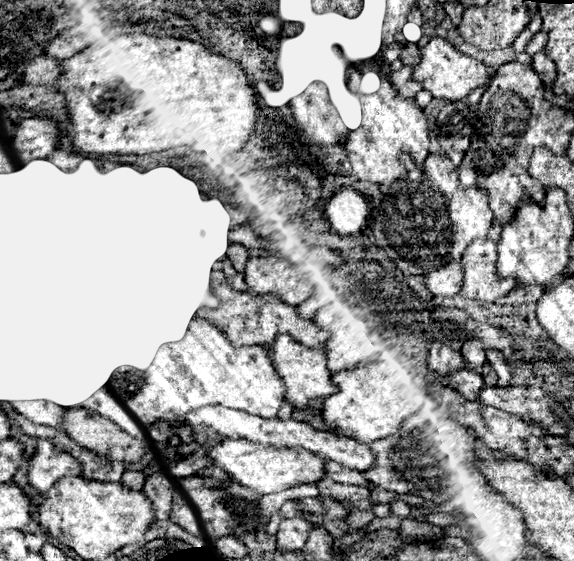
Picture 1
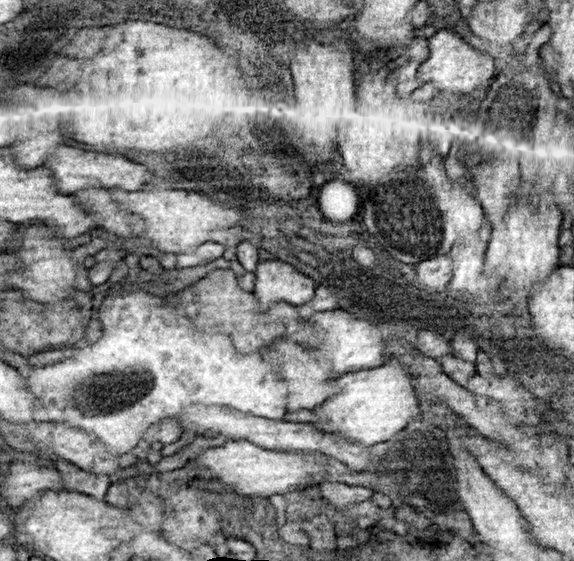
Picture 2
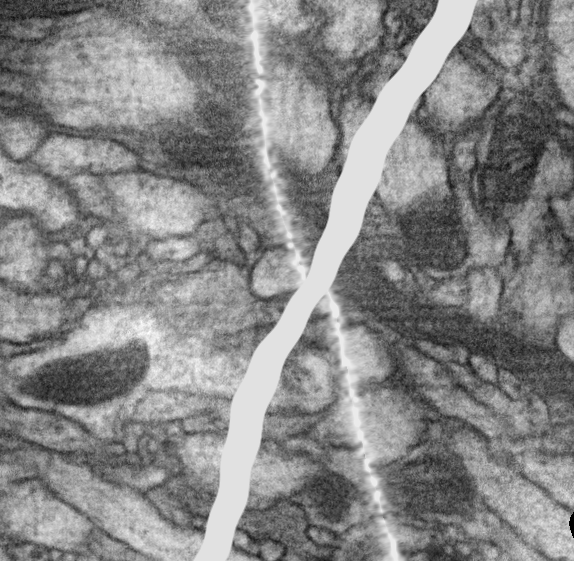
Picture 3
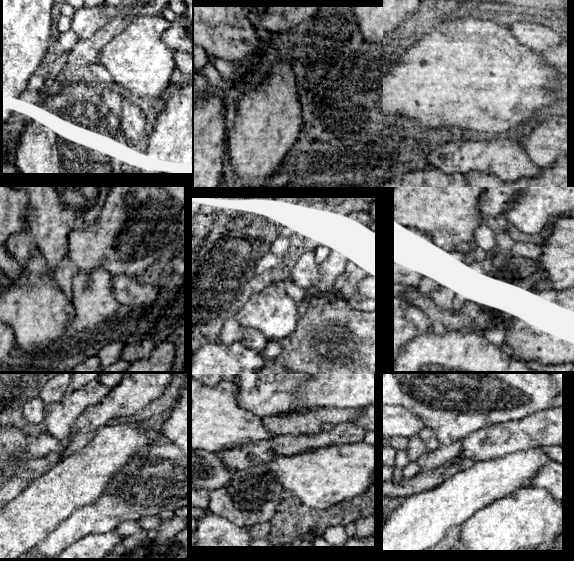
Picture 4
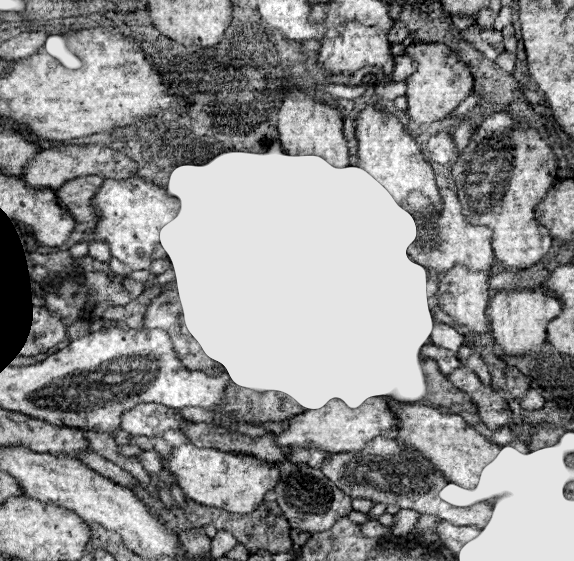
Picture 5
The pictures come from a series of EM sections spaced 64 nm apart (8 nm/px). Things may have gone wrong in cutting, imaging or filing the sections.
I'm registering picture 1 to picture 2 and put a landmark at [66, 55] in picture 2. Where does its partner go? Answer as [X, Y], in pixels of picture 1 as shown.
[33, 56]

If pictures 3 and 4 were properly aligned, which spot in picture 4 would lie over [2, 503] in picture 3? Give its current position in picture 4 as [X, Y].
[544, 508]

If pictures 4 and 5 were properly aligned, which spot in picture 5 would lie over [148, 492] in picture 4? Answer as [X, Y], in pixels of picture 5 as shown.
[416, 485]

